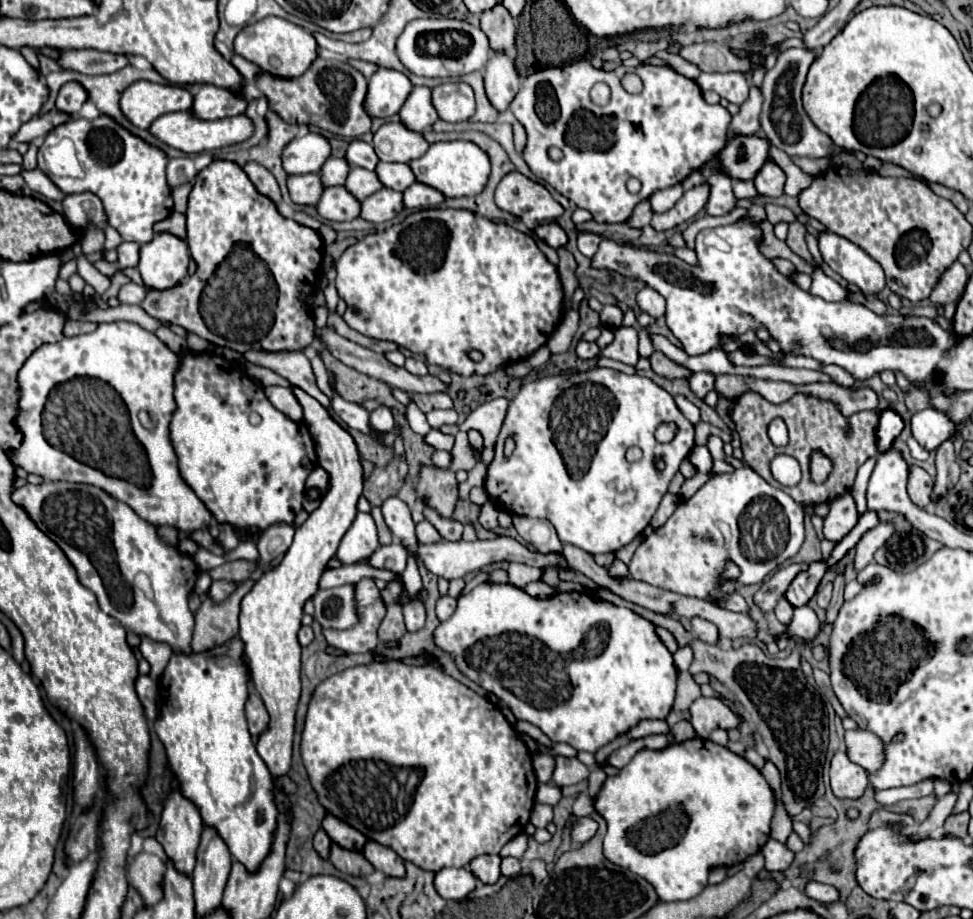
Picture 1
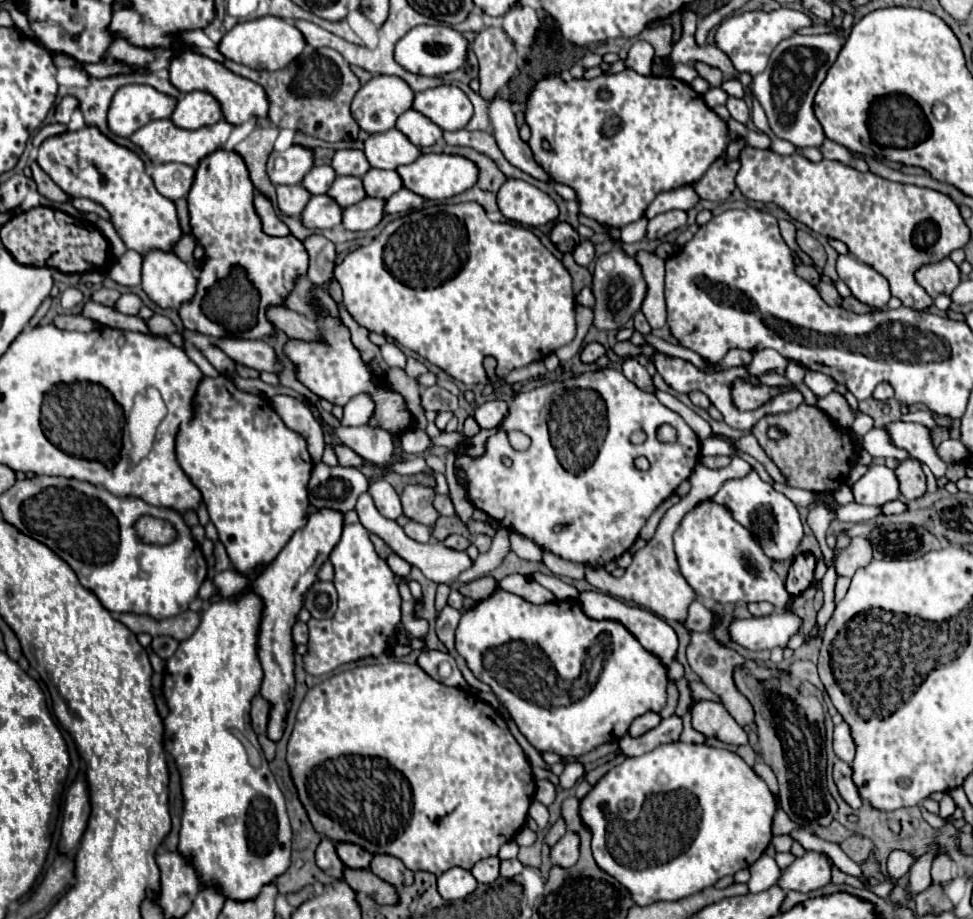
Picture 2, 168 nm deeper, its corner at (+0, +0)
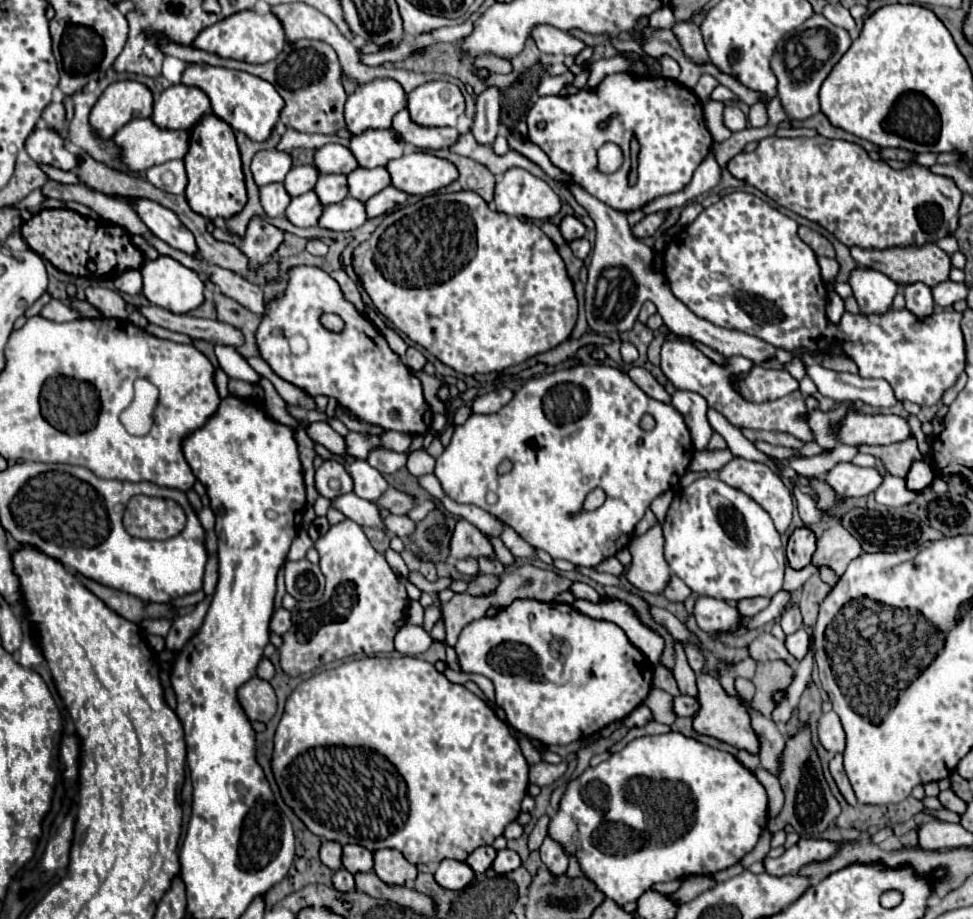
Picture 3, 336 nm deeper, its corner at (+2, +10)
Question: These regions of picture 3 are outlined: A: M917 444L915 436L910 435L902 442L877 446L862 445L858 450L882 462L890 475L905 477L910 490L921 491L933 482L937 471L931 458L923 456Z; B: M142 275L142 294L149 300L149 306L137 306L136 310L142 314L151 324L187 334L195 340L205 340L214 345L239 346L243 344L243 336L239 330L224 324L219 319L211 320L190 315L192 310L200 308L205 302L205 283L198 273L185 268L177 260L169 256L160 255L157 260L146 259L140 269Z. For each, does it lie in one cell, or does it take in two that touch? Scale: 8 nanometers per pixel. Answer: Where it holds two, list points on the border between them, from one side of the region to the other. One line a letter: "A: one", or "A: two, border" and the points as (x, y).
A: two, border (923, 457), (917, 459), (908, 468), (905, 476)
B: two, border (150, 305), (158, 305), (177, 314), (188, 314)

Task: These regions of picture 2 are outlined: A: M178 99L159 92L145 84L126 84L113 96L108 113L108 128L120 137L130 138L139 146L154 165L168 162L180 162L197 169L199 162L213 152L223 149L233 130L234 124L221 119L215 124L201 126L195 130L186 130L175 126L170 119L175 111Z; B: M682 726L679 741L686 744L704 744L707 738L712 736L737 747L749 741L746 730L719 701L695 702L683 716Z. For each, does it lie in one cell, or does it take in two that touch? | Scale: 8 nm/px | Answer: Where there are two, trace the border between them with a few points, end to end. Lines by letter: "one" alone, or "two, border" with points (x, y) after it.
A: two, border (169, 118), (152, 119), (136, 130), (130, 137)
B: two, border (690, 710), (692, 726), (707, 737)

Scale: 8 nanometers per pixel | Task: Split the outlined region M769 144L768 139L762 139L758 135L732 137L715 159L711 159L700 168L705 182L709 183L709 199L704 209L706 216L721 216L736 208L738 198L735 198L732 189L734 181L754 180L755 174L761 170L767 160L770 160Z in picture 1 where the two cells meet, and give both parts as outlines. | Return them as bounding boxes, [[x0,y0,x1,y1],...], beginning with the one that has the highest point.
[[716,135,770,181],[700,158,736,216]]

